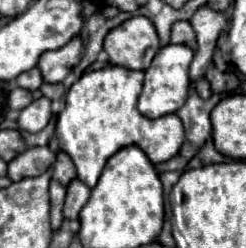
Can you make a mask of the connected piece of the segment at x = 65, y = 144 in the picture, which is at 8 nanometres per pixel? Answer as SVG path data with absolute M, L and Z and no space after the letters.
M107 65L99 71L87 71L79 81L75 81L67 93L67 105L57 117L57 141L59 149L65 151L75 167L77 177L95 187L97 179L107 163L107 159L121 147L137 145L141 147L151 163L169 161L183 143L183 123L177 115L165 115L159 119L147 119L137 111L137 97L143 87L144 71L133 71Z

